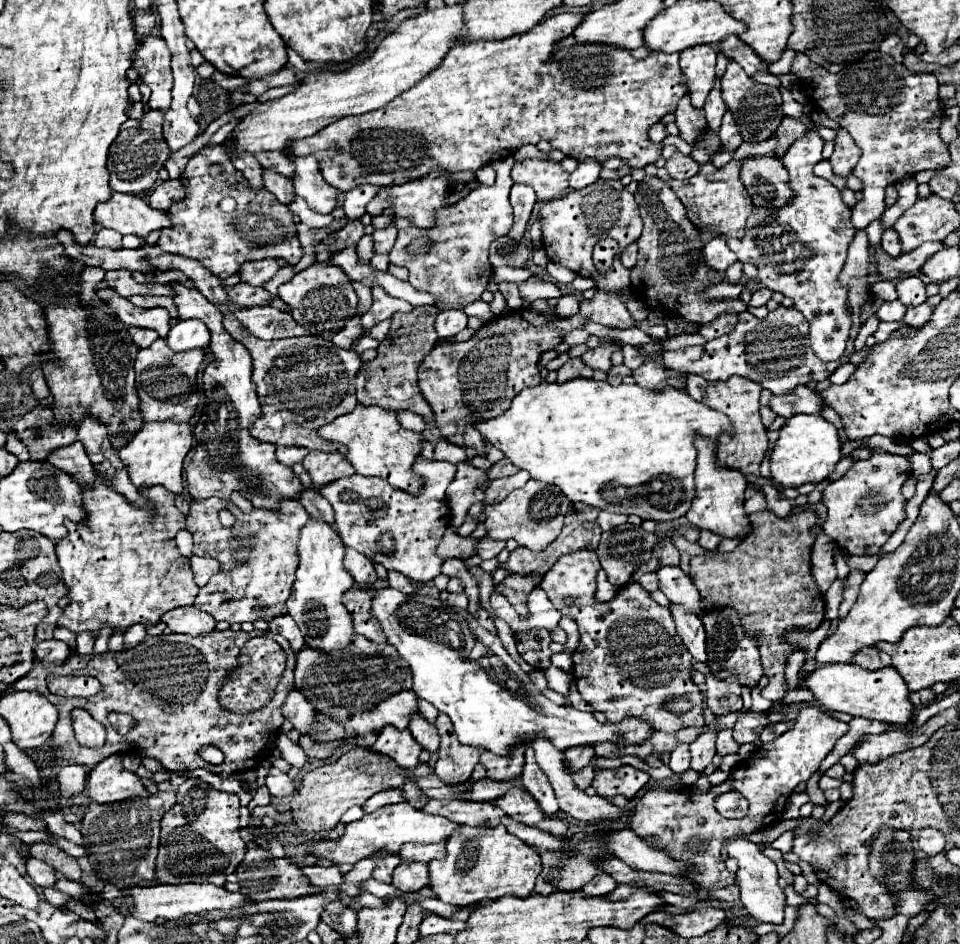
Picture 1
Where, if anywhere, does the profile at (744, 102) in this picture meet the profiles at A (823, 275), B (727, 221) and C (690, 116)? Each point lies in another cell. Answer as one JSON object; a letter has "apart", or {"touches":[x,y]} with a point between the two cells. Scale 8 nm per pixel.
{"A":{"touches":[782,102]},"B":{"touches":[759,140]},"C":"apart"}

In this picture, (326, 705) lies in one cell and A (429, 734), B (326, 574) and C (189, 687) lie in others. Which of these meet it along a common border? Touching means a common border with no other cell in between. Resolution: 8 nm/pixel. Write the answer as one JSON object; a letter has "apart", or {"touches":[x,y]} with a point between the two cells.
{"A":{"touches":[410,718]},"B":{"touches":[330,650]},"C":{"touches":[293,671]}}

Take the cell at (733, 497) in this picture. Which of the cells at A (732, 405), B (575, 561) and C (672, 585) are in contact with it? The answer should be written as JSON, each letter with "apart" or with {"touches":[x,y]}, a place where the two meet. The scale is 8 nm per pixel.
{"A":{"touches":[726,466]},"B":"apart","C":"apart"}

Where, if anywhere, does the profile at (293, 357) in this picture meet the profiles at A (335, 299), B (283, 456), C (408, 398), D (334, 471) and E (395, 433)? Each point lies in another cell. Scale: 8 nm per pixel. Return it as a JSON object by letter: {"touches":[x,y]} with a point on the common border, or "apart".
{"A":{"touches":[320,336]},"B":{"touches":[293,446]},"C":{"touches":[355,385]},"D":{"touches":[327,451]},"E":{"touches":[329,423]}}

